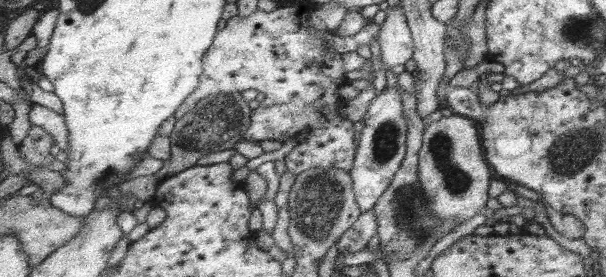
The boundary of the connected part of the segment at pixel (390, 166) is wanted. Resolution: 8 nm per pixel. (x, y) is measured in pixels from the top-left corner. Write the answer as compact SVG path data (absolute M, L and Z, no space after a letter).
M400 86L385 88L377 95L363 121L365 127L360 131L357 157L350 174L353 175L358 204L365 212L372 210L389 188L407 155L409 122L405 116L405 102Z

